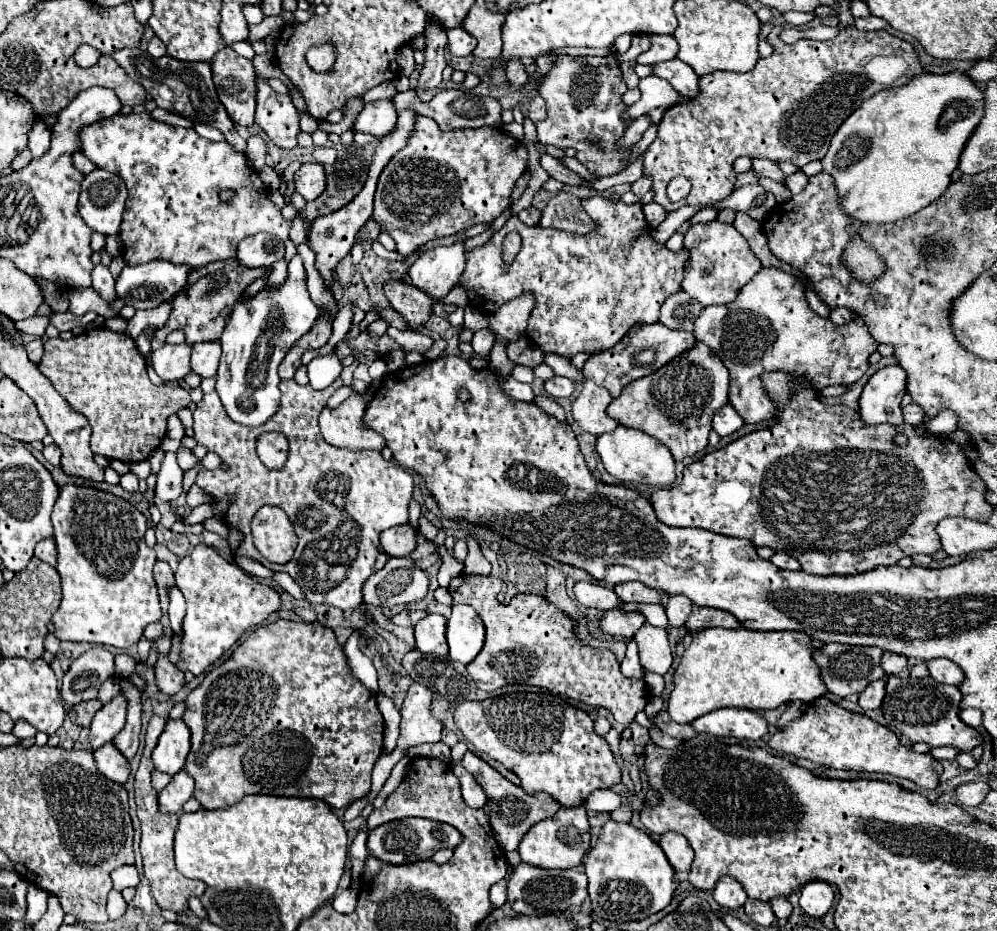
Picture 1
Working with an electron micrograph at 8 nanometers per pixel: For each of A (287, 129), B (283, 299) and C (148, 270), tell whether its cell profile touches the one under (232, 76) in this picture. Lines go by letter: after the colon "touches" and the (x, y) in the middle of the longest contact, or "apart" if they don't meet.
A: touches (255, 99)
B: apart
C: apart

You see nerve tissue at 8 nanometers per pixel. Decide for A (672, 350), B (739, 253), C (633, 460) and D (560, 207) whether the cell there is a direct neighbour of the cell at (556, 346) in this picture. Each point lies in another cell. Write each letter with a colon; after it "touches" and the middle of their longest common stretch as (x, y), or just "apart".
A: touches (623, 335)
B: touches (685, 267)
C: apart
D: touches (589, 218)

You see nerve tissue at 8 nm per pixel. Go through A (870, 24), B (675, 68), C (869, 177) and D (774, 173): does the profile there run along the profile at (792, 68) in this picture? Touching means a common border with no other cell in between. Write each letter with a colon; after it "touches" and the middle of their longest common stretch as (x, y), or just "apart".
A: touches (868, 30)
B: touches (699, 90)
C: touches (862, 102)
D: touches (766, 159)

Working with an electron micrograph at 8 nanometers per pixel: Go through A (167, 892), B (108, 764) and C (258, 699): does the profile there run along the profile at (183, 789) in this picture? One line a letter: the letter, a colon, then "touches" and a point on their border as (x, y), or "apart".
A: touches (160, 808)
B: apart
C: touches (193, 780)

